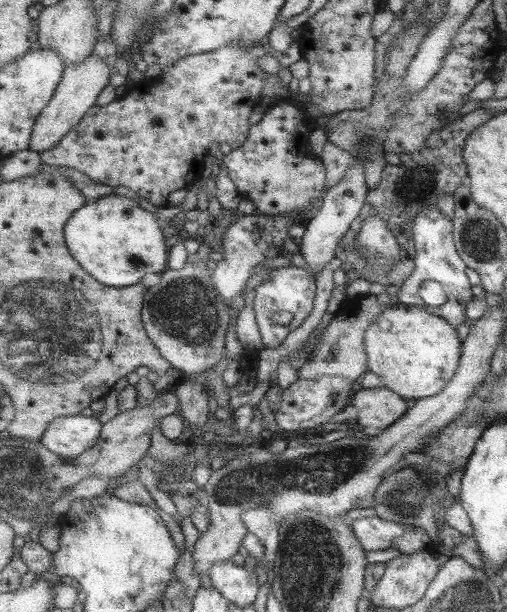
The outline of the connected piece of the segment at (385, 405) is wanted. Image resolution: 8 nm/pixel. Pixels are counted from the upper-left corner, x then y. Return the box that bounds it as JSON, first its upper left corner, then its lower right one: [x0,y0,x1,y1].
[353,388,409,430]

